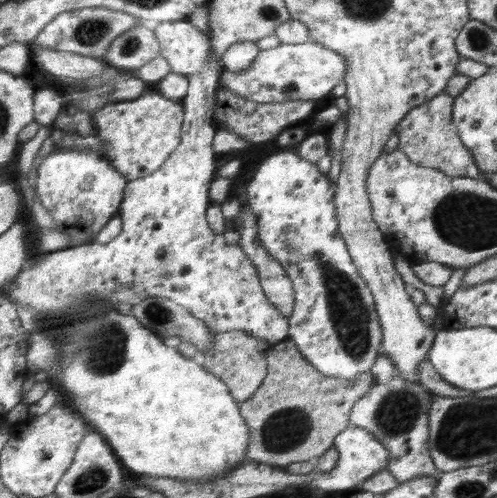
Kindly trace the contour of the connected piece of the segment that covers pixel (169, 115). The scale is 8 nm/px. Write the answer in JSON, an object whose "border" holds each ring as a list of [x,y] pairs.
{"border":[[[156,89],[145,92],[134,100],[102,106],[91,114],[98,137],[108,143],[109,152],[106,157],[110,157],[114,166],[130,181],[156,172],[181,144],[185,105],[181,100],[166,98],[166,95]]]}

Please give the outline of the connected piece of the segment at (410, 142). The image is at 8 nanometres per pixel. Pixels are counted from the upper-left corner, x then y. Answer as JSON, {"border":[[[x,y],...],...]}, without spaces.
{"border":[[[447,92],[440,93],[406,114],[404,120],[393,131],[399,138],[397,148],[409,155],[410,161],[418,165],[444,170],[447,175],[480,177],[481,169],[477,166],[469,147],[462,144],[453,123],[453,101],[453,95]]]}

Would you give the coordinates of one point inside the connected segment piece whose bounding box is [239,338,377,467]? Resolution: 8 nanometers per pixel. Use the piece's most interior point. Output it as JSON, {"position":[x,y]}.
{"position":[296,415]}

